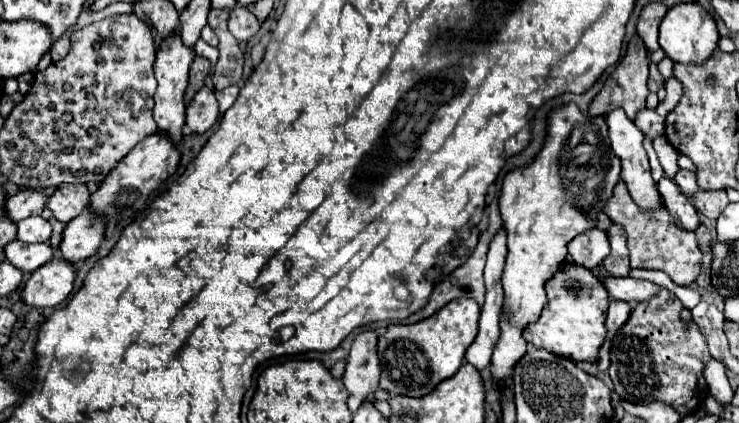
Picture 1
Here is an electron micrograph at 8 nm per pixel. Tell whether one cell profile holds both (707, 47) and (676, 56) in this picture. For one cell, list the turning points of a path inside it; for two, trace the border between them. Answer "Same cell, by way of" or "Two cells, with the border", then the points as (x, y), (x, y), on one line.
Same cell, by way of (702, 53)

